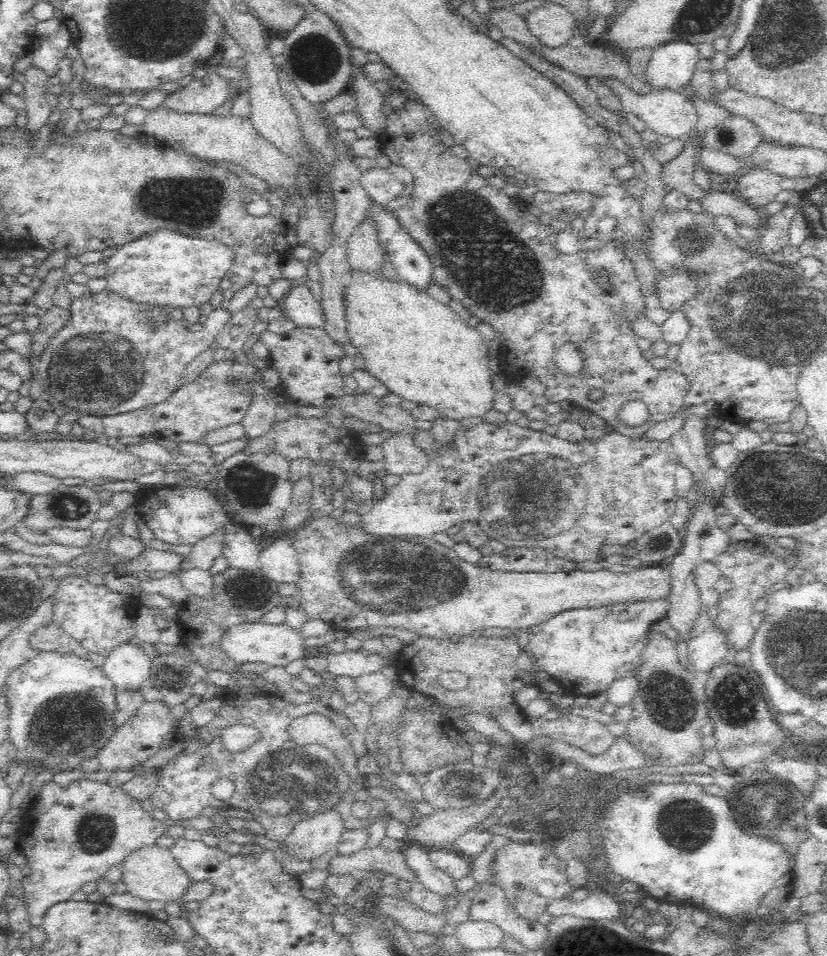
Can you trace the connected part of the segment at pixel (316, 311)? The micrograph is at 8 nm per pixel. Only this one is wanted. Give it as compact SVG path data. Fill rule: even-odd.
M297 281L286 297L279 302L281 314L284 318L292 320L294 326L323 326L324 312L321 303L317 303L309 287Z

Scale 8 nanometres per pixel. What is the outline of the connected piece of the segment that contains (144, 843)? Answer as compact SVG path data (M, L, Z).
M51 779L42 786L40 794L32 799L25 813L26 832L20 832L16 836L19 837L18 850L24 854L27 862L20 881L21 901L26 905L32 926L41 926L44 915L51 906L70 900L81 886L104 876L110 866L122 863L140 848L154 845L154 840L168 828L164 822L154 819L151 813L144 811L139 801L130 798L121 787L112 787L101 780L82 779L62 787Z

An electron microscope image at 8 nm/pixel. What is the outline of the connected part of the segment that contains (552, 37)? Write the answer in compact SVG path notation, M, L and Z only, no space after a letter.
M546 1L543 6L530 9L522 22L537 44L556 48L570 40L575 18L568 7Z

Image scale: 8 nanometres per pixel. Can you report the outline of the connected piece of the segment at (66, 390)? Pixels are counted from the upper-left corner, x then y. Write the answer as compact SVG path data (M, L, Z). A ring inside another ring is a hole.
M110 290L103 292L90 293L89 291L80 297L73 297L72 302L68 304L67 319L65 323L56 329L42 347L41 353L37 355L36 373L44 392L44 398L53 408L58 407L60 412L76 412L78 415L105 415L116 414L127 410L134 410L147 404L158 404L164 402L180 385L184 372L188 364L196 358L196 355L207 346L215 345L215 338L220 332L221 326L230 318L222 304L219 304L207 317L203 327L199 331L190 329L190 324L183 318L174 318L172 316L172 306L159 305L149 301L133 301L127 297L116 295Z

